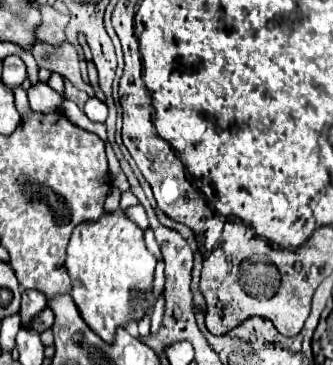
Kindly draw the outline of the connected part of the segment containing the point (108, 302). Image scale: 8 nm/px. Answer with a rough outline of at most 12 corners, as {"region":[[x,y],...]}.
{"region":[[122,212],[76,226],[70,294],[106,344],[148,314],[156,256]]}

